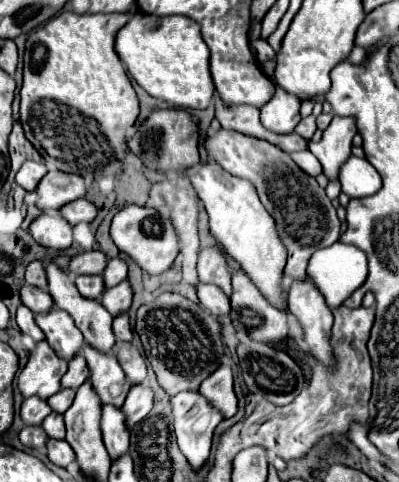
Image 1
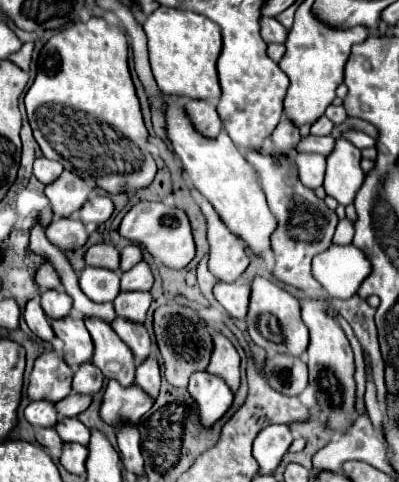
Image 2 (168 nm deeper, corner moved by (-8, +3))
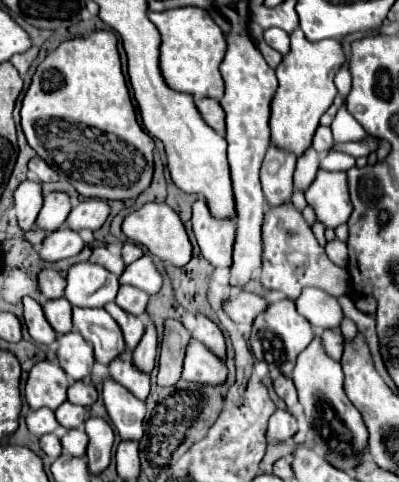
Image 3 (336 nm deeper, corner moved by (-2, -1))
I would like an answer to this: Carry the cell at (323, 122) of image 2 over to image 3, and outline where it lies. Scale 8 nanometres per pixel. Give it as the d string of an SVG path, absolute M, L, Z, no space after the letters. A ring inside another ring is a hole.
M318 127L316 129L316 135L314 135L314 141L312 141L312 147L316 149L316 153L326 153L330 151L334 145L334 139L332 139L332 131L330 127Z

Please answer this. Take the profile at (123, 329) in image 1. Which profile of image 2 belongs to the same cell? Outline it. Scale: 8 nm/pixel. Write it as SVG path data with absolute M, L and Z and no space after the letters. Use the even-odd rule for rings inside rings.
M130 291L130 293L120 293L114 299L116 315L132 321L132 323L144 323L146 311L150 307L150 293L140 293L140 291Z

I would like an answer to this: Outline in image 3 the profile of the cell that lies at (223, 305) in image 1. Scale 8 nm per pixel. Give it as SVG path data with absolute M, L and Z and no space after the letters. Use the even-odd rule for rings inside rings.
M240 291L236 297L232 297L224 309L226 313L238 323L238 325L246 325L246 327L252 327L256 315L264 313L268 307L268 301L260 295L254 295L254 293L248 293L248 291Z

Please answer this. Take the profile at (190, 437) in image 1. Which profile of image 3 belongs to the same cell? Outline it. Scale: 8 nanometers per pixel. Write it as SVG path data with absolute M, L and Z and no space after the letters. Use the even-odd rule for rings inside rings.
M190 339L186 345L182 377L194 383L222 383L226 379L226 365L204 343Z

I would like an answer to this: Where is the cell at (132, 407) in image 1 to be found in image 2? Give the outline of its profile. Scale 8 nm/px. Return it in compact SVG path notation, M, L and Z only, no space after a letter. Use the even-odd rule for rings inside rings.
M148 357L144 363L138 365L134 383L136 383L146 395L150 395L152 399L158 397L158 391L160 391L160 369L158 369L158 363L156 363L154 357Z

